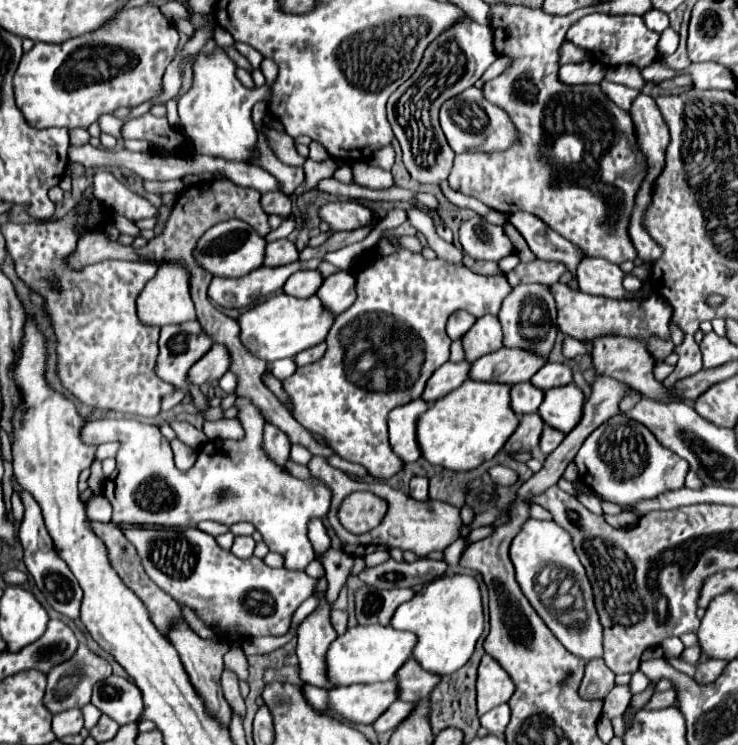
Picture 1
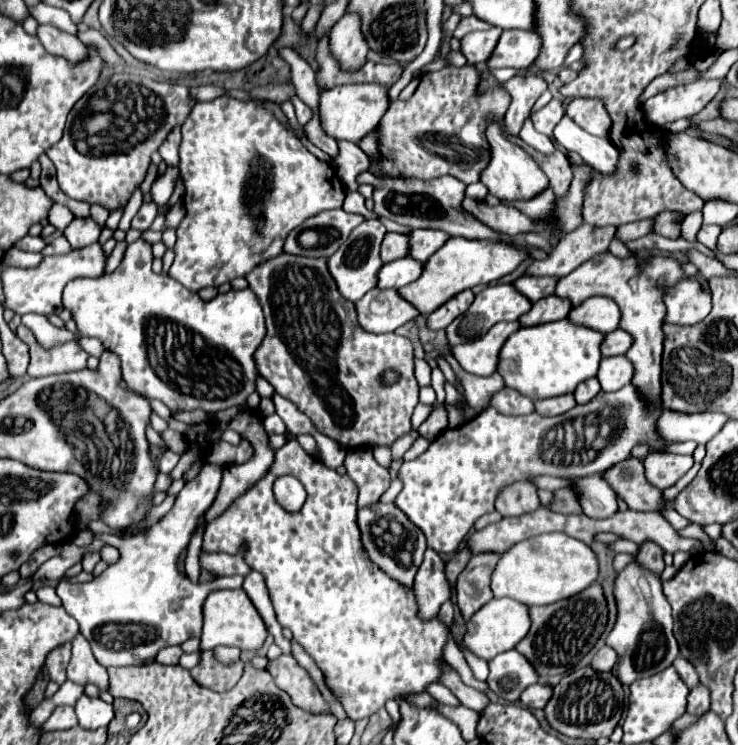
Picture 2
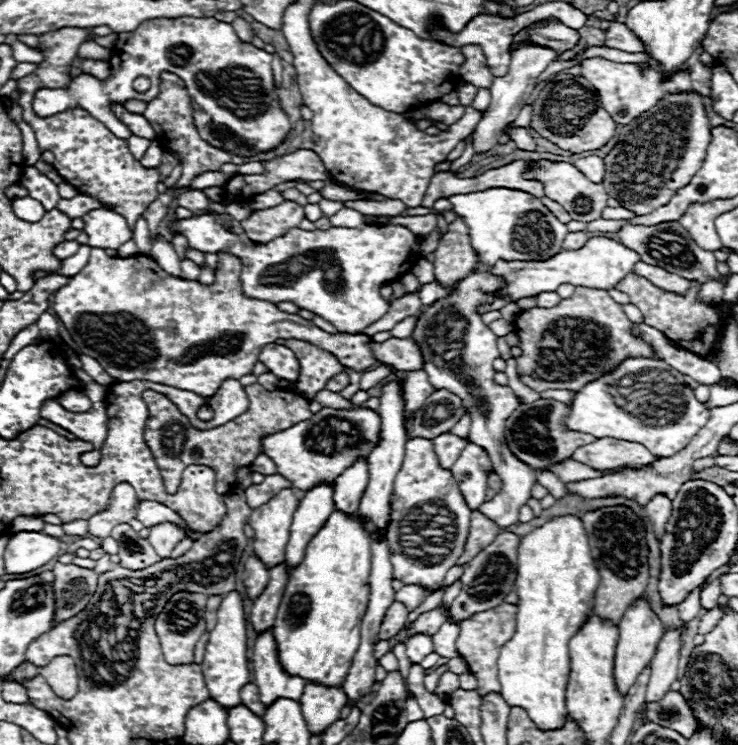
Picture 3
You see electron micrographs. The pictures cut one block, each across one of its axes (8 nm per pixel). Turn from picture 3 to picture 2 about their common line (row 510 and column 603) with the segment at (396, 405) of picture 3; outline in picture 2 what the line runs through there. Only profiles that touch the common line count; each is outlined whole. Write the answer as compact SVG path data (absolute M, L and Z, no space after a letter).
M612 356L600 362L596 378L600 380L604 392L614 392L630 384L632 376L634 376L634 366L630 364L630 360L626 360L626 356Z

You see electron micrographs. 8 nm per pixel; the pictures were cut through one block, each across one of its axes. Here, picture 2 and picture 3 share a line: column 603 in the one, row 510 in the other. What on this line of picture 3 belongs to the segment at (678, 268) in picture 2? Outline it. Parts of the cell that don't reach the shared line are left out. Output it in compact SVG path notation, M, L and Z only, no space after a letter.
M284 488L250 514L248 524L256 532L252 542L254 554L260 556L268 568L284 562L292 514L298 508L298 496L300 494L292 488Z

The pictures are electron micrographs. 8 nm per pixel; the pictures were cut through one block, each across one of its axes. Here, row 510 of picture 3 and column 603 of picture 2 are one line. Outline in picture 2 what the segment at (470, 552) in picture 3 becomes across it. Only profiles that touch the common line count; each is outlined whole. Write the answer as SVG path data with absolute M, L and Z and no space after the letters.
M626 458L602 474L616 498L622 498L630 510L636 512L660 512L662 510L662 490L654 488L646 476L642 462L638 458Z

